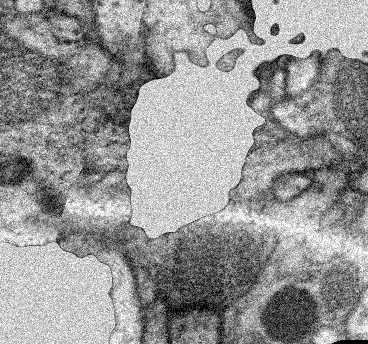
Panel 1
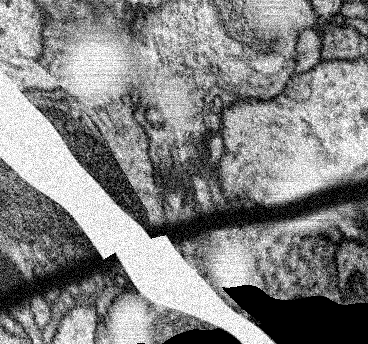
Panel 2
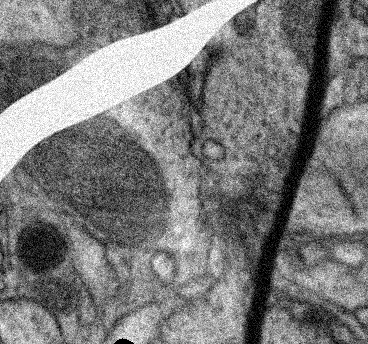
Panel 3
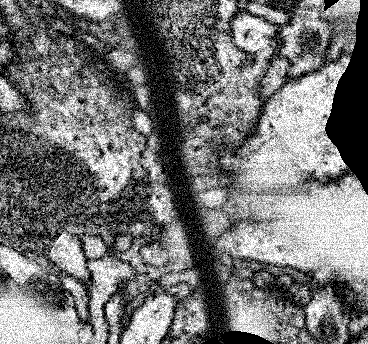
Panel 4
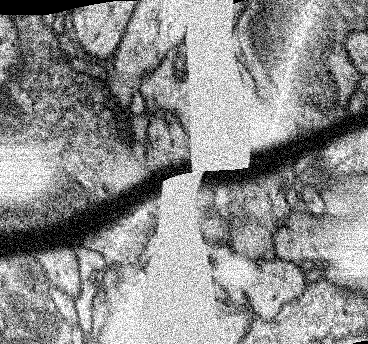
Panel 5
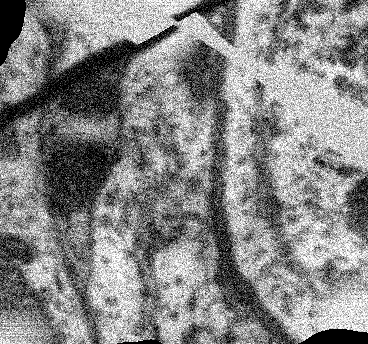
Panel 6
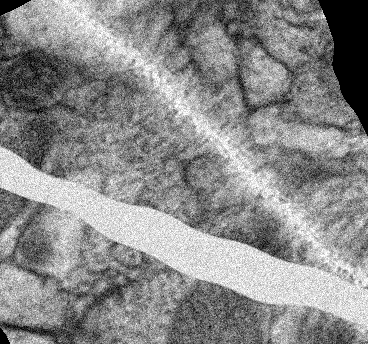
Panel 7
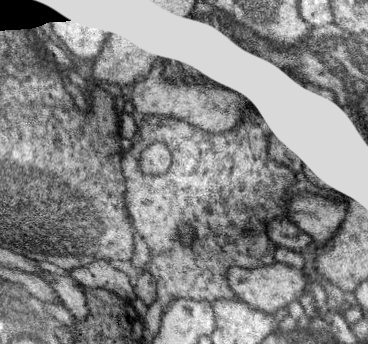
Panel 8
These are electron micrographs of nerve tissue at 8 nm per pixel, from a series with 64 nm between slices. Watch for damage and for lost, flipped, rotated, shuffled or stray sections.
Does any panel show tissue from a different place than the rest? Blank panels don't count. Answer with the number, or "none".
6

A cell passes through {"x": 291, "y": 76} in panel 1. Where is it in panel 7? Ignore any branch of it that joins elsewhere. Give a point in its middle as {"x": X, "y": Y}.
{"x": 265, "y": 80}

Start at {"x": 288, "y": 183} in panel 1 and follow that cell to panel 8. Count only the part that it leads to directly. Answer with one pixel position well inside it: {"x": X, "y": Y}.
{"x": 146, "y": 290}

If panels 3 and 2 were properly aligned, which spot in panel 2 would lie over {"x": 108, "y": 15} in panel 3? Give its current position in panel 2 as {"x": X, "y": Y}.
{"x": 54, "y": 31}

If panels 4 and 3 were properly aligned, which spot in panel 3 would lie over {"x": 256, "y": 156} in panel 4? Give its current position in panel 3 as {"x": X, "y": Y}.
{"x": 303, "y": 191}

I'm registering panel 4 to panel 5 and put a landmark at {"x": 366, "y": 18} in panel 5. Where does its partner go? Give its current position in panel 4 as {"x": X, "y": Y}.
{"x": 246, "y": 0}

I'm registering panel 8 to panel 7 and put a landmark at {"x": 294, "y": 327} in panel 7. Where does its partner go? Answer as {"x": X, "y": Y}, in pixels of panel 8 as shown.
{"x": 43, "y": 278}

